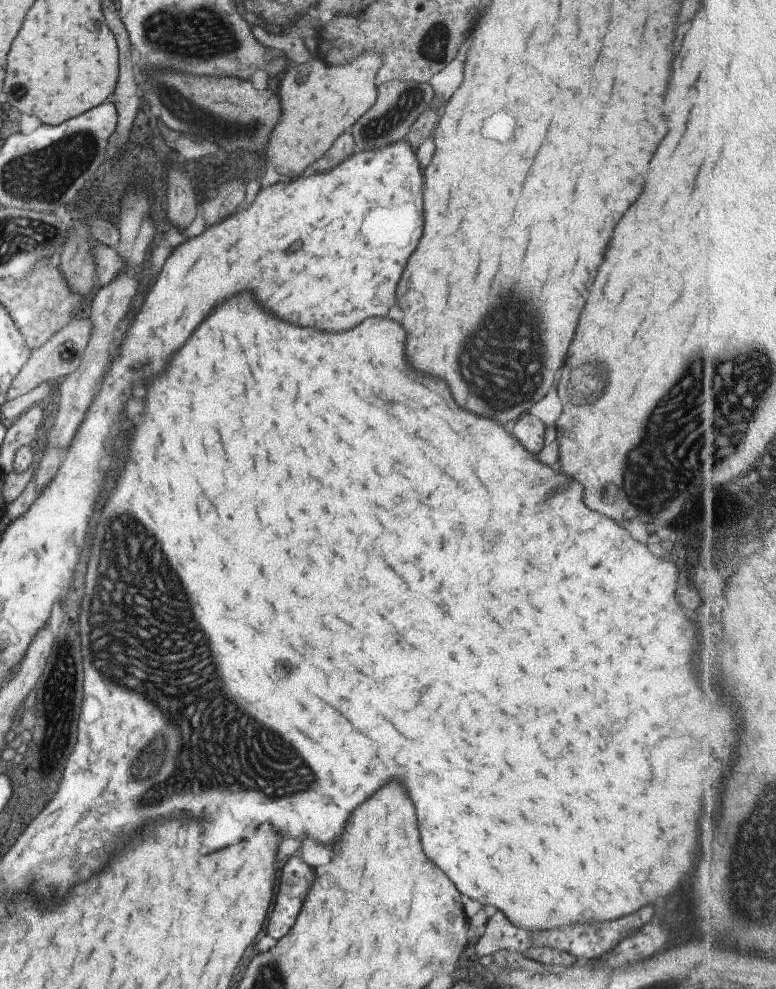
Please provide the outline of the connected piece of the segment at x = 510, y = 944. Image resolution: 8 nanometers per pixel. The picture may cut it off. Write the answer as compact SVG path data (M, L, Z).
M499 910L489 914L483 934L475 944L477 957L489 956L499 950L525 953L527 934L531 932L523 928L515 928Z

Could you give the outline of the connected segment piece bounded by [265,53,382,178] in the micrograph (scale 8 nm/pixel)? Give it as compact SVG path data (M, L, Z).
M364 53L342 66L330 66L327 60L321 59L291 68L291 74L287 70L277 94L281 116L271 130L265 162L285 178L301 176L305 168L325 154L339 134L349 131L375 103L374 79L381 61L378 53Z

